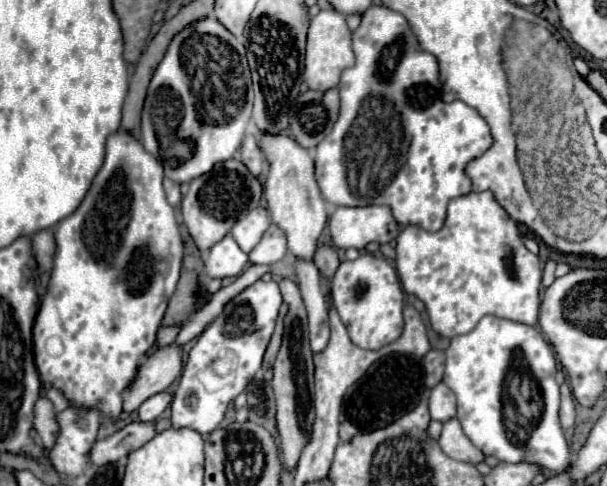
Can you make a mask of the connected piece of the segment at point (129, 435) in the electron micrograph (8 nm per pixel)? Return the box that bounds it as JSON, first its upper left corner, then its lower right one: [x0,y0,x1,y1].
[89,423,155,467]

